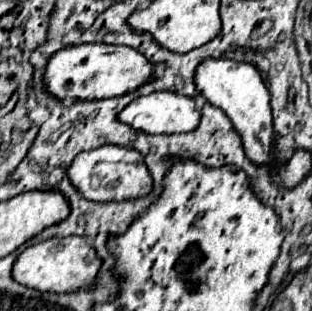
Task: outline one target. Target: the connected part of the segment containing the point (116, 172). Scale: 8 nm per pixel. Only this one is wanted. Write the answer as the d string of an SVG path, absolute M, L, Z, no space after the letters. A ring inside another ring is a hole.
M103 145L79 153L67 169L67 177L71 179L75 189L89 201L121 201L141 197L151 191L151 175L143 163L143 155L135 149L119 145Z

